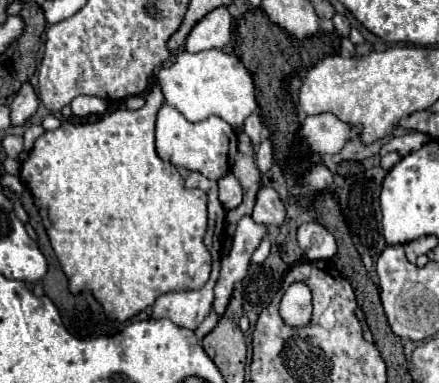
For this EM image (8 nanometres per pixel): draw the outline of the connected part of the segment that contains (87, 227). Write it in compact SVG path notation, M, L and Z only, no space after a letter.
M153 82L153 86L145 92L145 106L141 110L117 108L93 124L63 122L57 130L49 130L43 136L39 136L35 140L33 150L29 152L29 158L21 164L21 180L33 194L33 202L41 214L45 232L47 232L51 246L57 254L57 260L69 280L69 292L79 294L79 292L89 290L95 296L95 300L103 306L105 316L111 320L117 320L117 322L127 322L129 318L133 318L147 306L153 306L157 296L161 296L165 292L201 288L209 280L209 272L211 272L211 254L203 242L203 236L207 232L207 194L203 194L203 190L199 190L199 188L187 190L183 186L183 178L181 178L179 170L171 162L161 160L155 152L155 118L157 118L157 112L163 102L165 102L163 92L159 90L159 84Z

